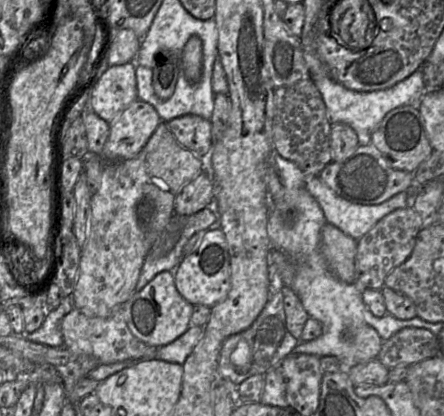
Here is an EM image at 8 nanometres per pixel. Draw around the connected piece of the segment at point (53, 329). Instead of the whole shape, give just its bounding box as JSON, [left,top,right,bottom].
[24,297,73,347]

